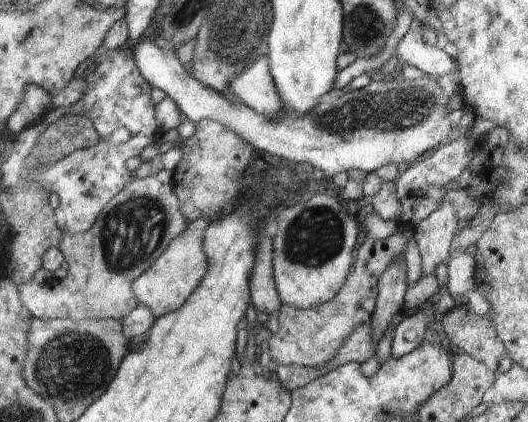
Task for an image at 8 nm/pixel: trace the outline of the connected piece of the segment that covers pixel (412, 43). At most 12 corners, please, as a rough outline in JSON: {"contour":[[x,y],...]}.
{"contour":[[414,17],[396,48],[401,63],[426,76],[456,71],[444,50],[426,45]]}

